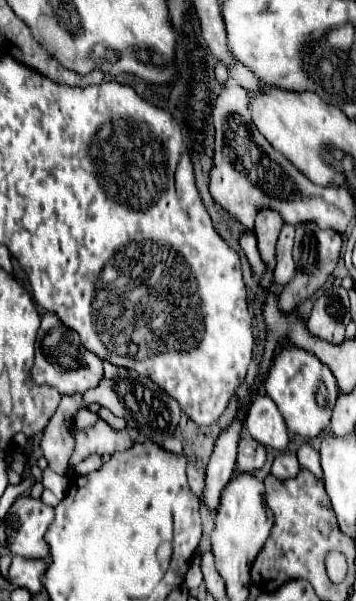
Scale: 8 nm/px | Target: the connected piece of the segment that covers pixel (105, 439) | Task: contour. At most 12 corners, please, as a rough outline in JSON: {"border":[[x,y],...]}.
{"border":[[99,420],[75,432],[71,464],[131,446],[129,434]]}

